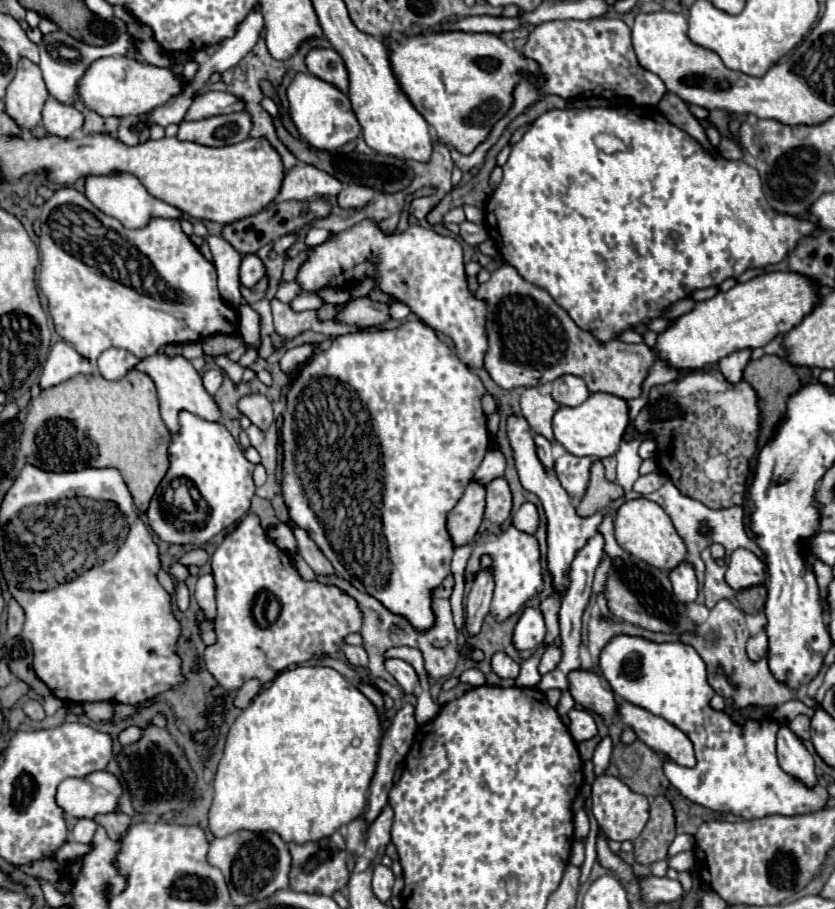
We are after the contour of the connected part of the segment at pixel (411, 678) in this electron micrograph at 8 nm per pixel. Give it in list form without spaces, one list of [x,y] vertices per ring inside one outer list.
[[[389,658],[385,662],[385,666],[387,666],[387,672],[397,680],[397,684],[401,686],[401,690],[405,694],[413,694],[415,692],[415,686],[419,684],[419,680],[417,680],[417,674],[415,674],[411,664],[407,664],[403,660],[397,660],[397,658]]]

